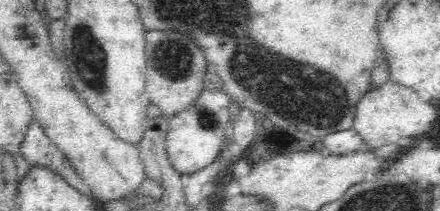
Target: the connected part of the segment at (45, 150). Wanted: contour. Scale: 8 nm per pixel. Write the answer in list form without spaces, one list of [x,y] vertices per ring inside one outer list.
[[[33,120],[30,124],[25,139],[20,143],[17,153],[22,155],[22,159],[30,165],[32,169],[42,169],[49,173],[54,173],[62,179],[63,183],[68,184],[72,189],[78,191],[78,194],[90,195],[75,170],[71,168],[70,163],[63,157],[54,143],[44,134],[42,127]]]

